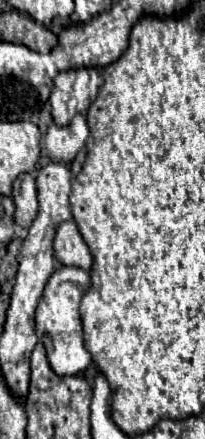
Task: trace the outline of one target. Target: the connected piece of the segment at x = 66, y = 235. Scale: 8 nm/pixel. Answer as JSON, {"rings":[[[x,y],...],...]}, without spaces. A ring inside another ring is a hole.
{"rings":[[[73,220],[63,222],[57,228],[53,248],[55,248],[55,258],[61,264],[65,264],[65,266],[77,266],[77,268],[83,268],[87,272],[91,270],[93,256],[91,256],[89,246],[81,238],[81,232],[79,232],[79,228],[77,228],[77,224]]]}

